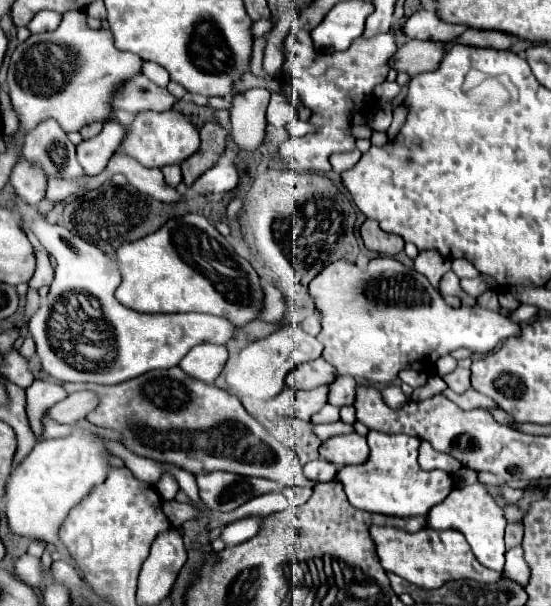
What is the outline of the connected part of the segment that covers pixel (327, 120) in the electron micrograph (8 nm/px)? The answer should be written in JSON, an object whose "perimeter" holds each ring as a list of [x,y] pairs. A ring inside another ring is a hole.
{"perimeter":[[[293,31],[285,41],[285,69],[289,71],[293,85],[299,93],[299,99],[305,107],[313,109],[313,117],[309,123],[317,127],[315,135],[291,137],[281,145],[281,155],[289,163],[291,169],[297,171],[315,171],[327,173],[331,169],[329,155],[339,151],[355,149],[355,137],[349,133],[349,117],[351,111],[359,109],[357,101],[373,101],[373,87],[383,83],[387,77],[387,61],[397,51],[395,39],[391,33],[375,35],[373,39],[357,39],[347,51],[341,53],[317,53],[313,49],[309,31]]]}

